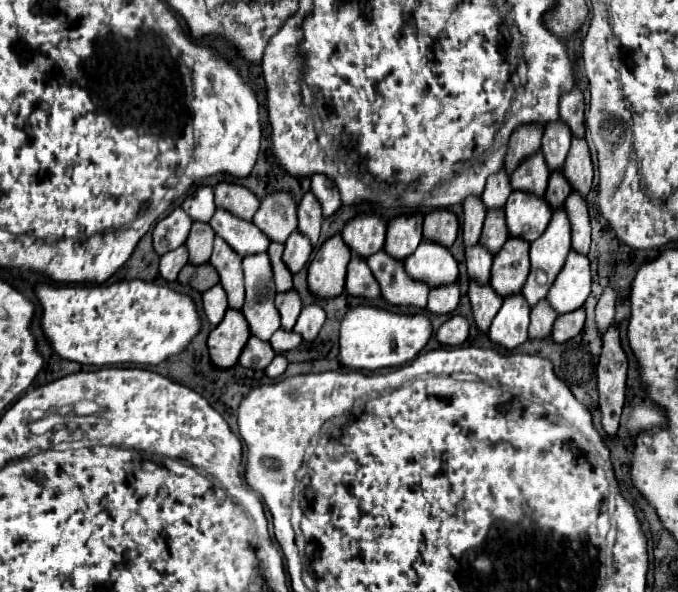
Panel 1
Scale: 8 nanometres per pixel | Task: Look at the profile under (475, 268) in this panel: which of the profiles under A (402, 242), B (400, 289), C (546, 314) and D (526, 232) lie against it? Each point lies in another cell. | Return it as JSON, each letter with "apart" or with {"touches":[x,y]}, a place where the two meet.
{"A":"apart","B":"apart","C":"apart","D":"apart"}

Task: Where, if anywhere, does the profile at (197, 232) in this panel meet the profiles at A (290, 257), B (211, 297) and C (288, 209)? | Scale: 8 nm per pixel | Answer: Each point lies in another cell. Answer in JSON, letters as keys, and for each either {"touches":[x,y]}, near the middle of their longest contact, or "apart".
{"A":"apart","B":"apart","C":"apart"}

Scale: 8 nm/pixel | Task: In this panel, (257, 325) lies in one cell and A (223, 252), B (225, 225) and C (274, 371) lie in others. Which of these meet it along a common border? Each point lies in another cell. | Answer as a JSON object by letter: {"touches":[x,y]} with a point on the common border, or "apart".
{"A":{"touches":[243,283]},"B":{"touches":[254,254]},"C":"apart"}

